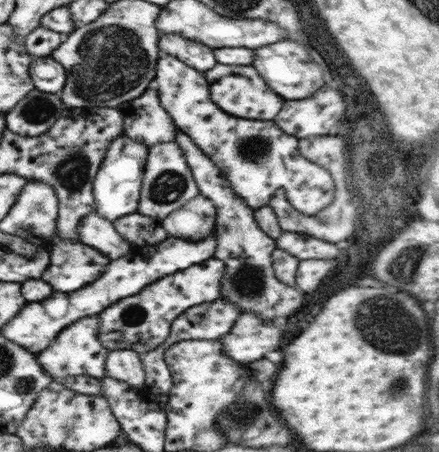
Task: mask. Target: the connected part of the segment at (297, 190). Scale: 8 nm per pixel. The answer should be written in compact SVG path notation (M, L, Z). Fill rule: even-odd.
M166 54L157 61L154 79L159 87L157 93L161 107L173 118L177 129L187 134L213 161L228 178L233 194L240 196L251 209L267 206L273 194L281 189L299 212L311 216L325 208L337 194L329 171L300 153L296 137L285 134L273 122L235 118L220 110L211 101L209 84L203 72Z

